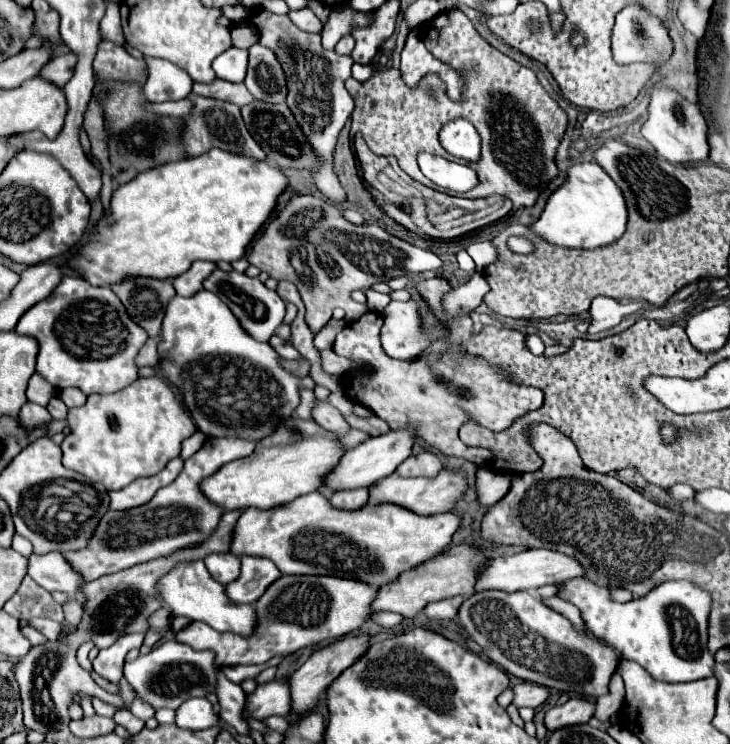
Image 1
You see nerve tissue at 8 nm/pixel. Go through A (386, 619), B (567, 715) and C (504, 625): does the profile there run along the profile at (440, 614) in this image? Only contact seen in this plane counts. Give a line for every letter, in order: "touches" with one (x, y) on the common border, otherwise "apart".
A: apart
B: apart
C: touches (459, 608)

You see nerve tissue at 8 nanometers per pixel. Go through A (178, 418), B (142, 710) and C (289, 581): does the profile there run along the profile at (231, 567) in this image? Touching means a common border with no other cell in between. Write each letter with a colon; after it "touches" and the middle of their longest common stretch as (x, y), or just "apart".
A: apart
B: apart
C: apart

